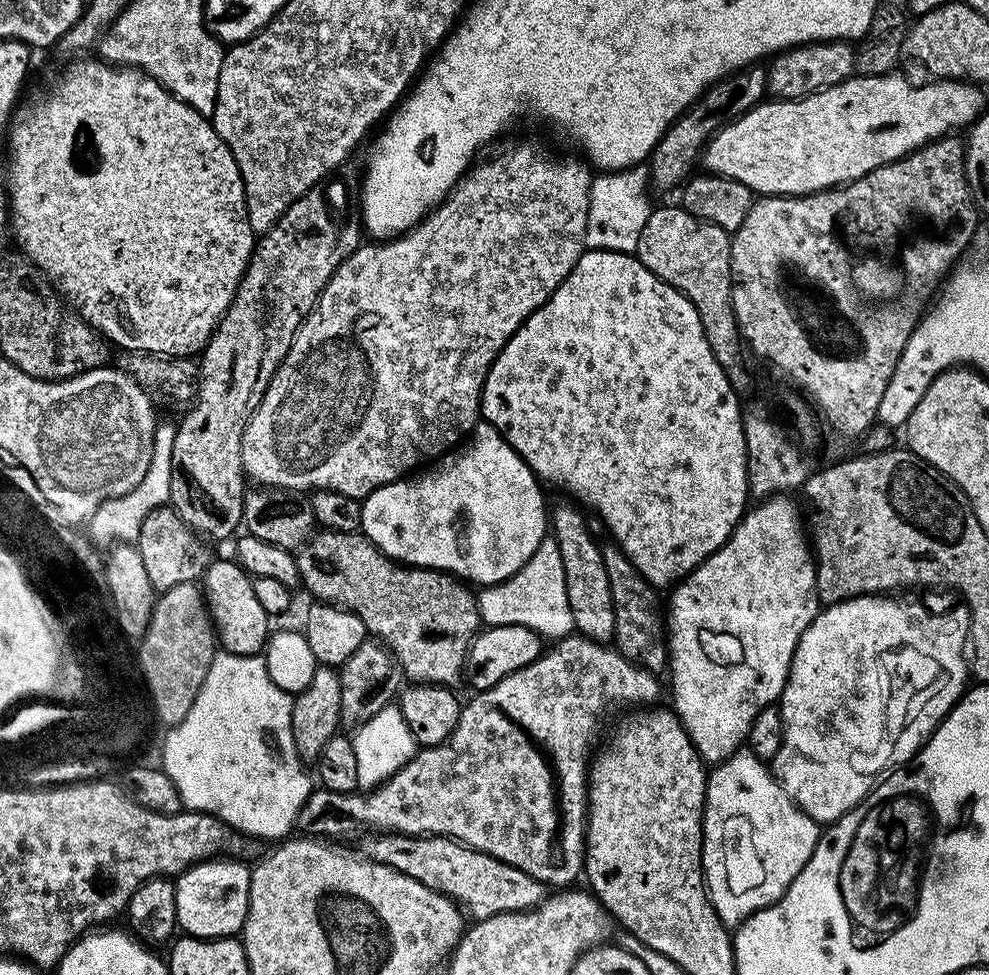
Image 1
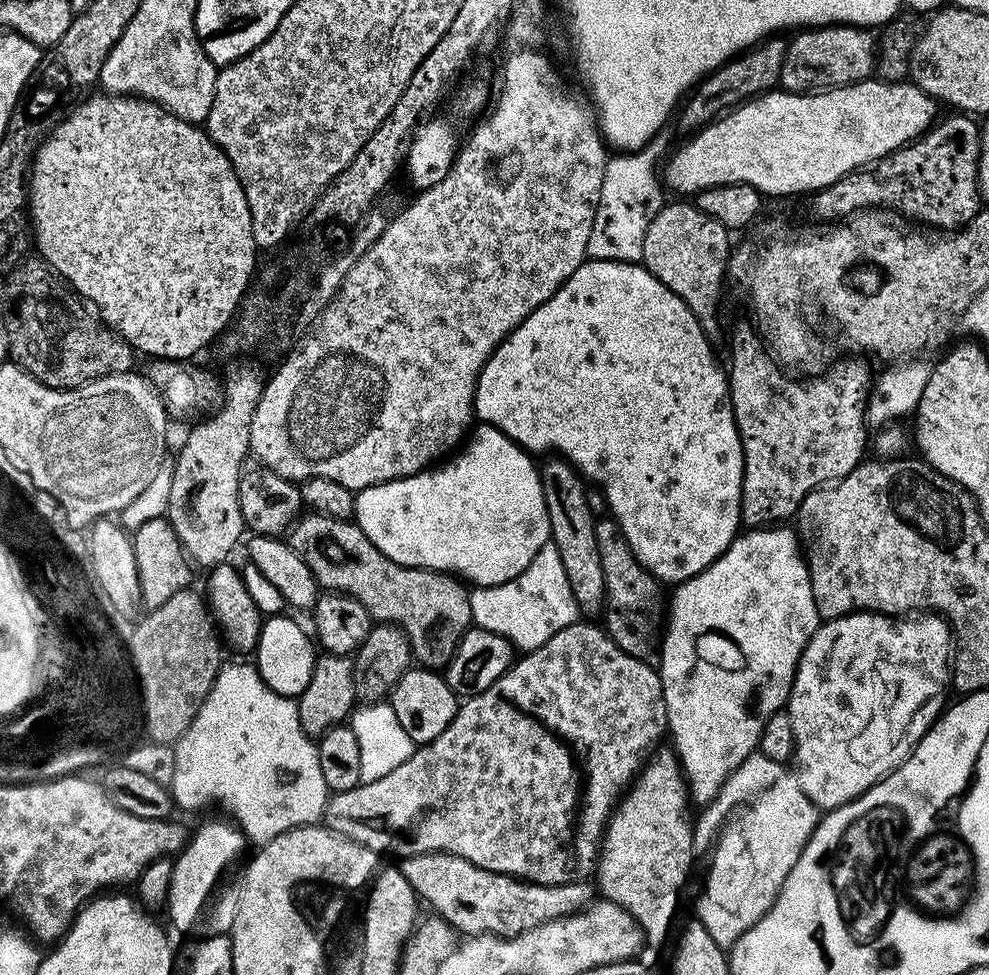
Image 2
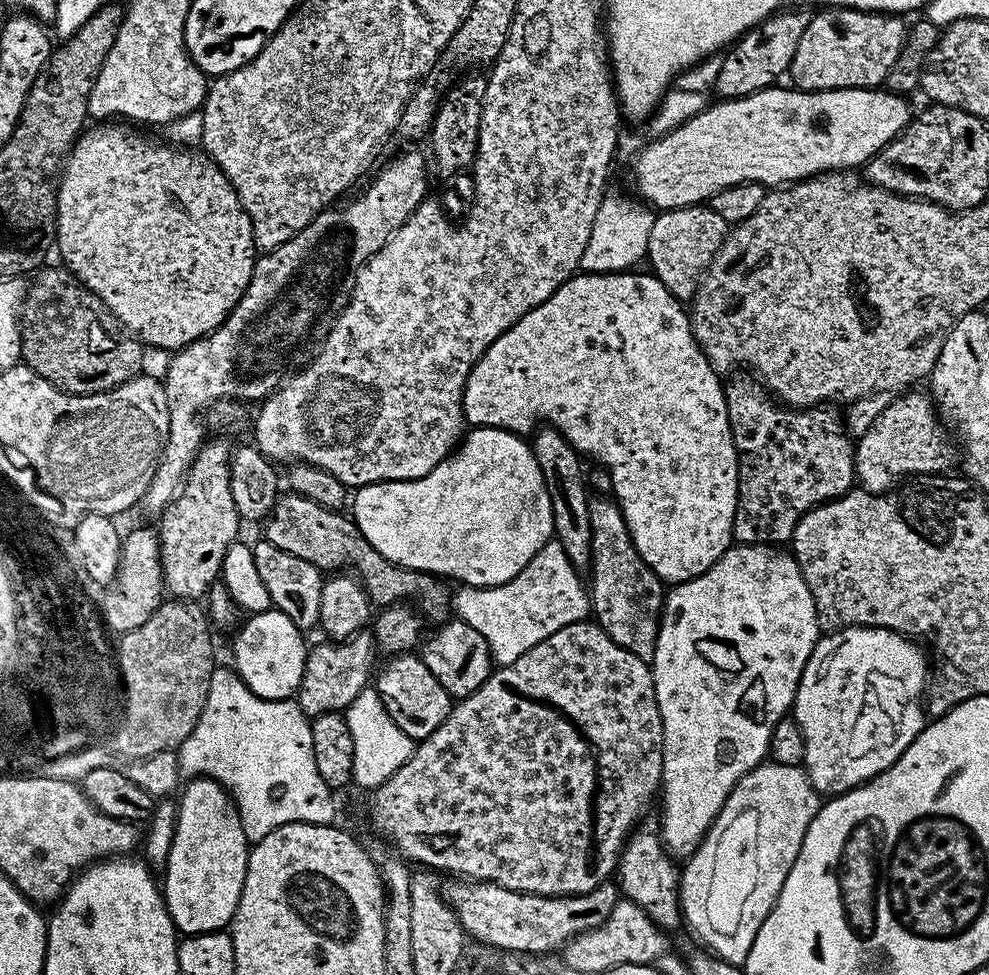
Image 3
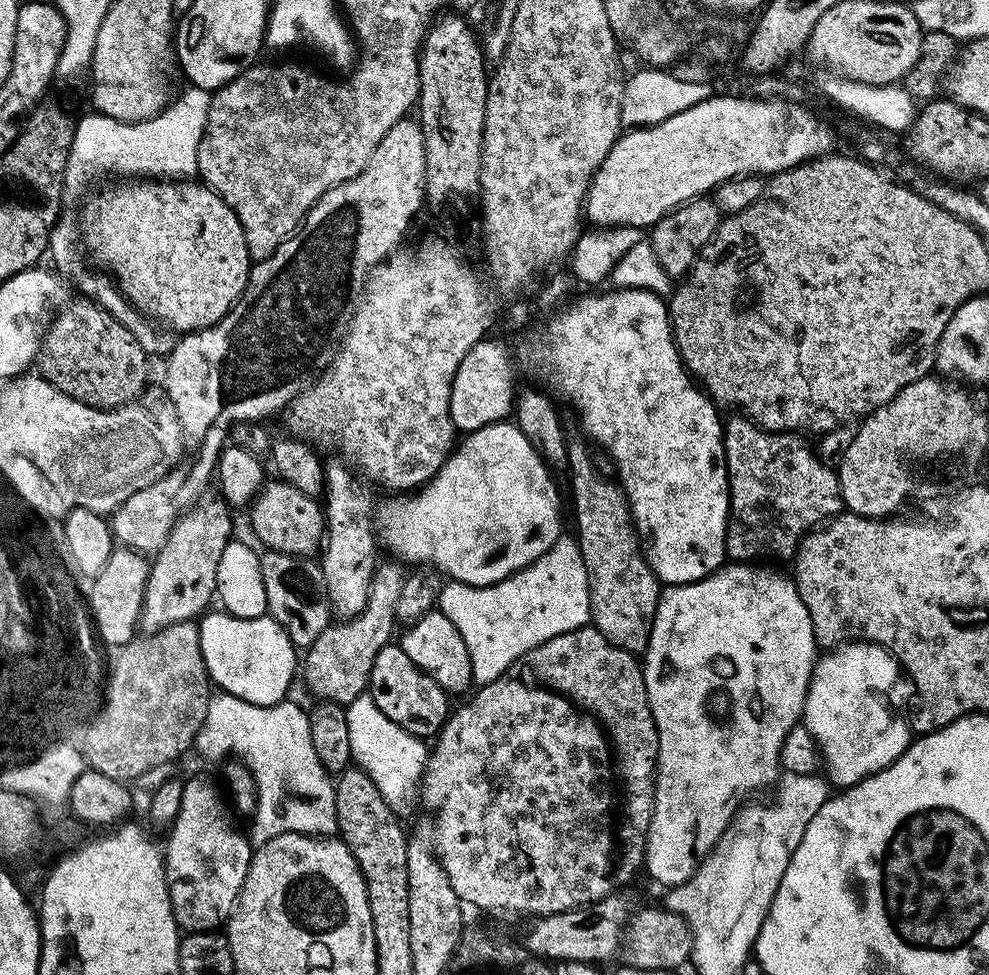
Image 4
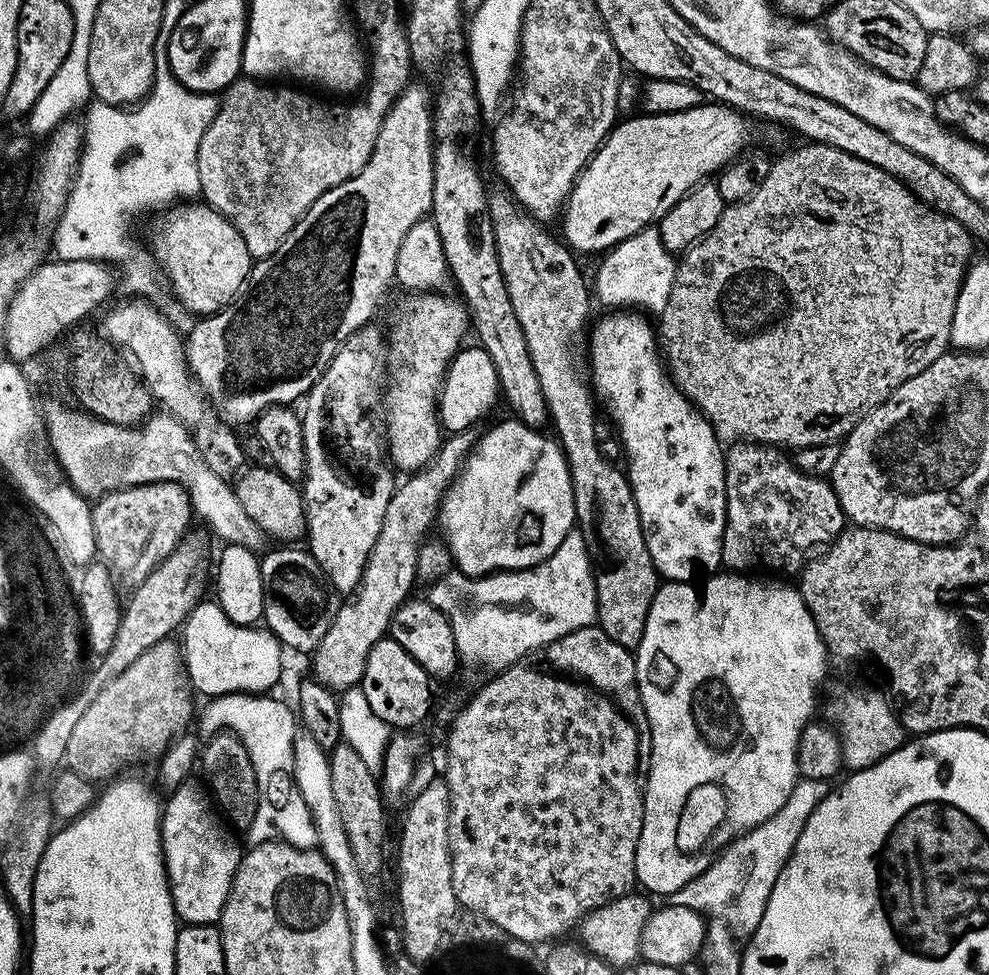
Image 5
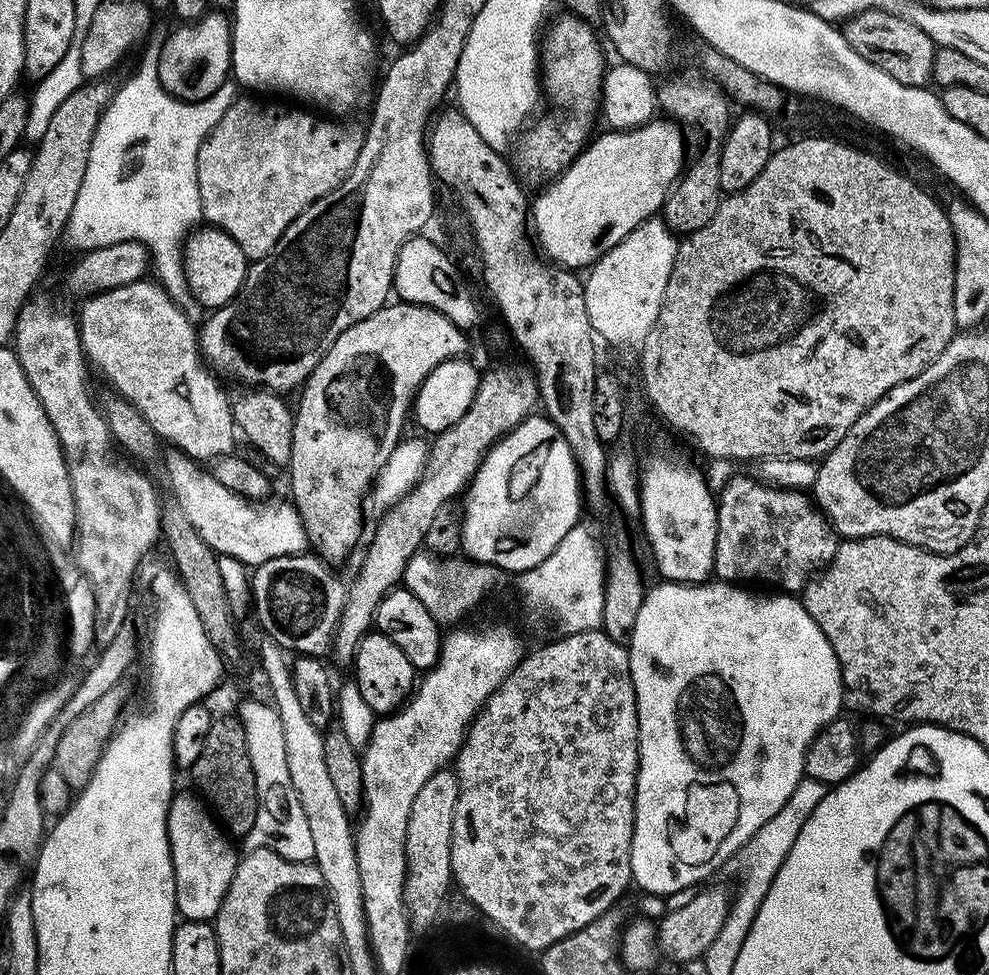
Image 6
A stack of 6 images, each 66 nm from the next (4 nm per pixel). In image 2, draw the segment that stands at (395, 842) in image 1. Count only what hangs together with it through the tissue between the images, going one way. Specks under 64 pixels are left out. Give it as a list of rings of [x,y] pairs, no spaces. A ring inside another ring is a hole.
[[[445,852],[406,856],[399,861],[398,867],[417,897],[423,903],[425,900],[435,915],[465,937],[517,936],[539,924],[574,914],[588,907],[594,899],[591,883],[530,884],[527,880],[514,880],[506,874],[482,870],[482,866],[474,866],[474,862],[466,858]]]

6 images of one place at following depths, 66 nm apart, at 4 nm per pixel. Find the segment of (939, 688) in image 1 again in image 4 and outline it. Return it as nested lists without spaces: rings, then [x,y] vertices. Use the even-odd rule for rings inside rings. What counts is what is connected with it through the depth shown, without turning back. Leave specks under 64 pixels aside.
[[[853,640],[829,648],[812,667],[802,723],[820,747],[822,772],[829,785],[843,790],[889,768],[910,743],[910,724],[892,713],[884,695],[902,676],[896,657],[880,644]]]

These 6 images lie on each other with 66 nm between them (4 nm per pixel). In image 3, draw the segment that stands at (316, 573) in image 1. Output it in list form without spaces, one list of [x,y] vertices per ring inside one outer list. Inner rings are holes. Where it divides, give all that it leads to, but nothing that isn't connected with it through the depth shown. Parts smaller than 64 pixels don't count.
[[[289,491],[277,499],[275,508],[263,521],[262,536],[278,550],[286,550],[286,554],[294,554],[294,558],[306,558],[306,562],[310,562],[318,569],[354,570],[373,605],[415,602],[425,617],[428,615],[430,619],[436,620],[435,622],[449,619],[449,585],[443,579],[426,572],[401,568],[399,564],[392,564],[386,558],[382,558],[382,554],[378,554],[378,550],[374,550],[374,546],[366,542],[355,523],[347,515],[340,515],[344,514],[318,506],[318,502],[310,502],[310,498],[302,498],[297,492]]]

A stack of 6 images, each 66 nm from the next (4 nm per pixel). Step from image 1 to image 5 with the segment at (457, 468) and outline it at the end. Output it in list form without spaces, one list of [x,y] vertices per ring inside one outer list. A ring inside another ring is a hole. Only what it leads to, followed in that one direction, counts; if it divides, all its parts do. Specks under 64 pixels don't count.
[[[515,418],[494,425],[485,436],[479,437],[456,479],[448,485],[440,502],[438,528],[440,524],[443,539],[452,552],[453,565],[464,575],[475,578],[501,570],[532,568],[550,558],[562,546],[562,538],[573,531],[576,507],[568,464],[559,443],[544,434]]]

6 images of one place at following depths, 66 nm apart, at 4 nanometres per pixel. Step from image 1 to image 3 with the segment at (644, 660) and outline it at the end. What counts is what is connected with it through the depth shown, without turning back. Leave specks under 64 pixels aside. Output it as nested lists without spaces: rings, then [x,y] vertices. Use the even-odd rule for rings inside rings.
[[[593,495],[588,501],[592,551],[590,612],[600,629],[618,642],[622,650],[630,650],[630,654],[650,662],[658,646],[666,584],[650,570],[650,566],[646,566],[646,562],[642,562],[642,554],[638,554],[634,538],[622,518],[622,510],[615,499],[605,496]]]

